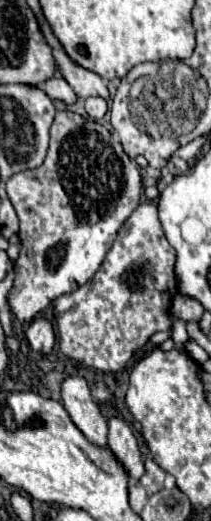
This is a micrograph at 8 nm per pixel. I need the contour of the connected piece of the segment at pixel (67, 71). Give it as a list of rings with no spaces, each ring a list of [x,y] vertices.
[[[43,23],[41,29],[43,29],[45,37],[47,37],[47,43],[53,49],[53,55],[55,55],[55,61],[57,61],[57,67],[59,67],[63,79],[73,87],[73,91],[77,93],[77,97],[83,97],[83,99],[87,99],[87,97],[103,97],[103,99],[109,99],[107,83],[99,75],[95,75],[95,73],[91,73],[91,71],[75,65],[65,55],[63,47],[59,45],[57,37],[51,33],[51,29],[49,29],[47,23]]]

